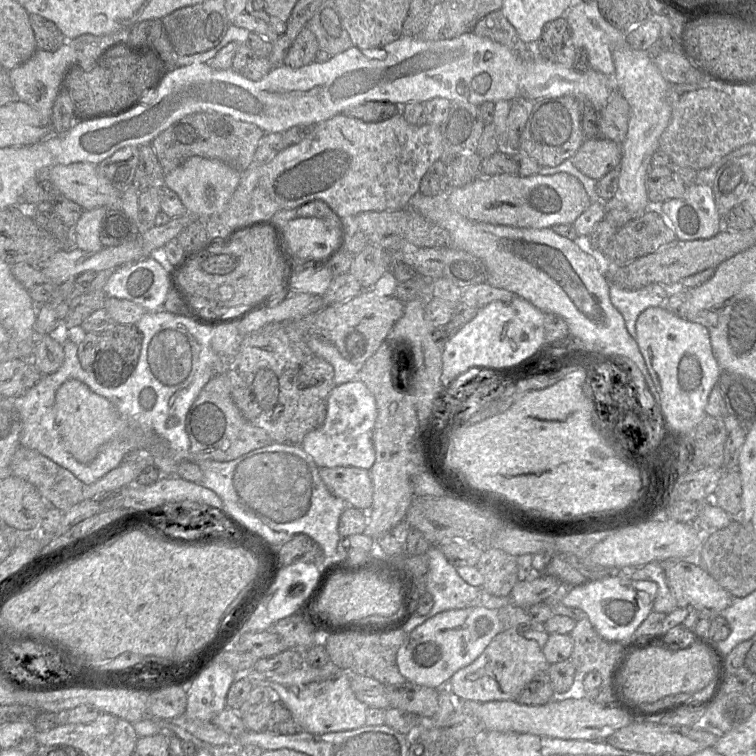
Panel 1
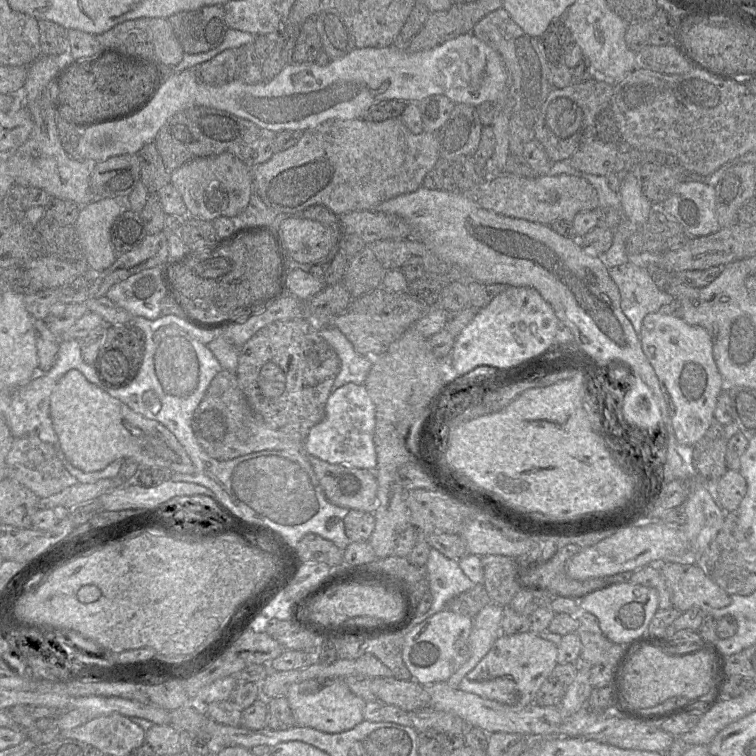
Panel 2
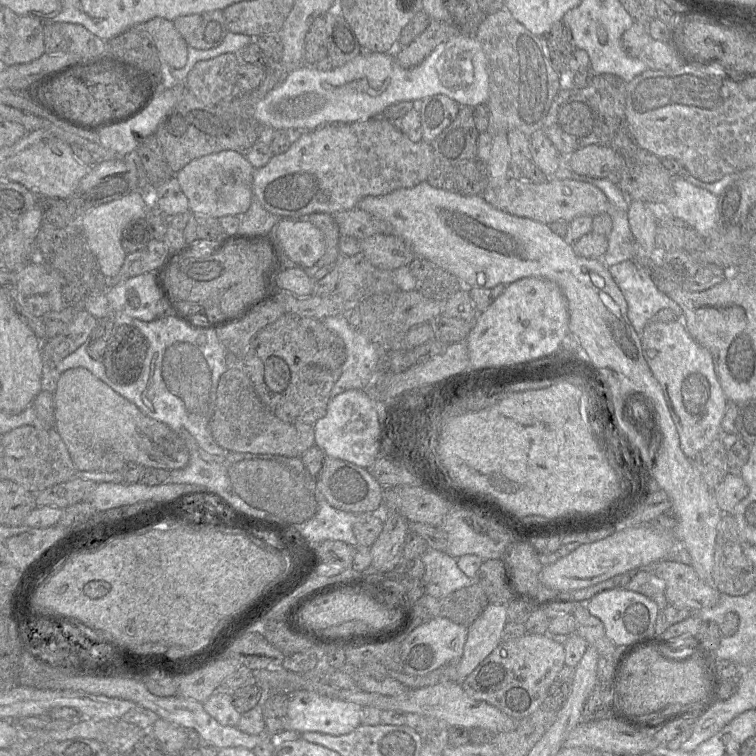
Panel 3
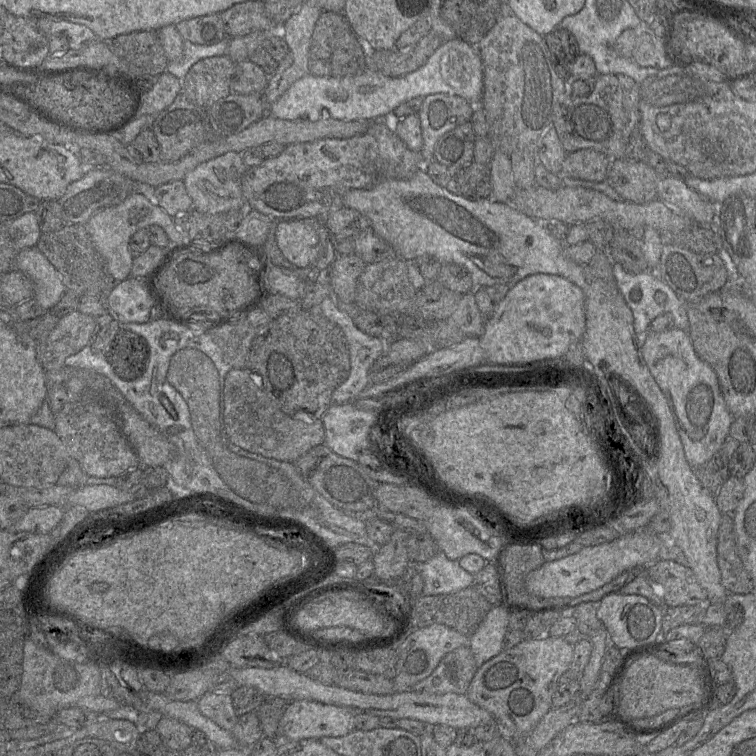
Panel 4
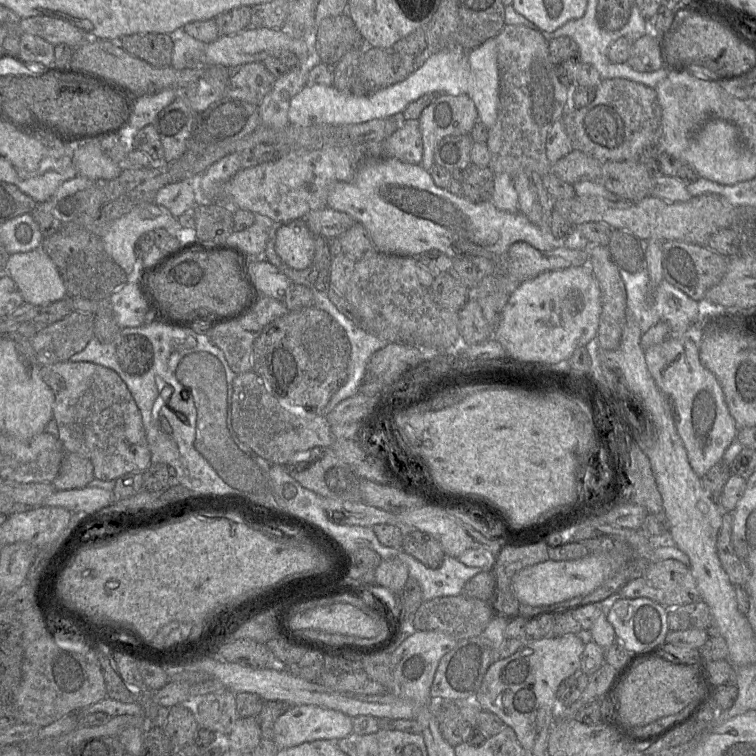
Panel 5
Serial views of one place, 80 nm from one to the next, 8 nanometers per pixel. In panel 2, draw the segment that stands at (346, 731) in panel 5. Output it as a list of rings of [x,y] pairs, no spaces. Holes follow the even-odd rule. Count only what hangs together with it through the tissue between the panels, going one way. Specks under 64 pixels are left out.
[[[310,679],[292,684],[286,698],[296,722],[295,726],[336,734],[351,730],[364,720],[366,701],[352,693],[342,679]]]

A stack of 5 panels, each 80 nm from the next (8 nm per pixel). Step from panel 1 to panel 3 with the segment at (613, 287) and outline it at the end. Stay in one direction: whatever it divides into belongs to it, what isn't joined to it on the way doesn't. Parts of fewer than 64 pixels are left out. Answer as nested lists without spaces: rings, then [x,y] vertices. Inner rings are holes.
[[[626,260],[608,269],[624,295],[628,319],[640,340],[645,325],[663,308],[672,309],[678,315],[678,320],[682,320],[681,307],[661,292],[634,260]]]

